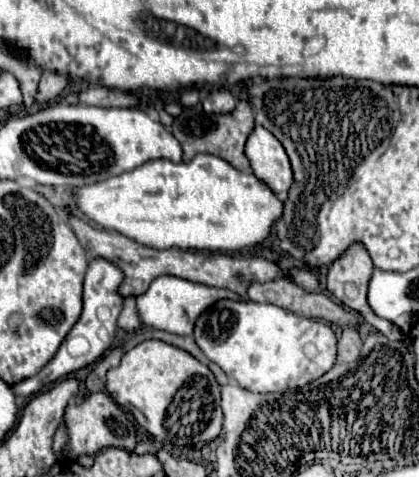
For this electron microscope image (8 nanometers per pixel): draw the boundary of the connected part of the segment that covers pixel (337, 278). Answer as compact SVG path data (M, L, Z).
M357 243L357 245L353 245L341 259L337 259L337 261L329 267L329 273L327 273L327 291L331 291L331 293L333 293L343 305L347 305L349 309L361 313L363 319L365 319L369 325L373 325L379 333L383 333L387 339L399 341L399 339L403 339L403 333L401 333L391 321L377 317L377 315L373 313L373 309L369 307L369 303L367 303L367 285L369 285L371 273L373 273L373 263L371 263L367 251L363 249L363 245Z

